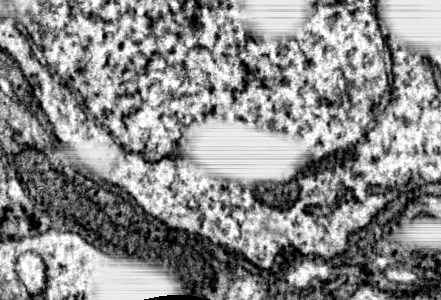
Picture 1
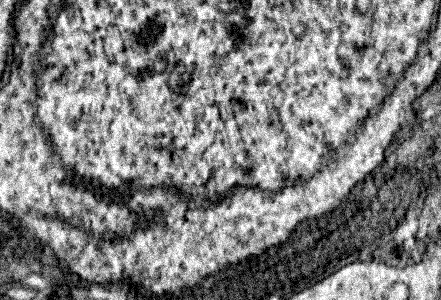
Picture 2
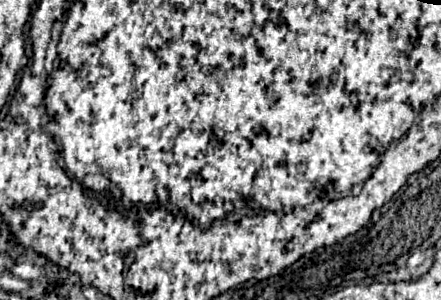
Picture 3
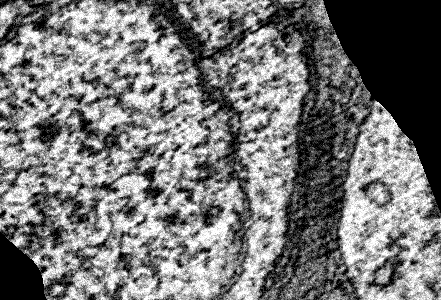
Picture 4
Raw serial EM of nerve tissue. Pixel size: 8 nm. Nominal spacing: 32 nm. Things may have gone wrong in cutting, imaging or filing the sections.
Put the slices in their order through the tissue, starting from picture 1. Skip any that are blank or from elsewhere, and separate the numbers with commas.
1, 2, 4, 3

